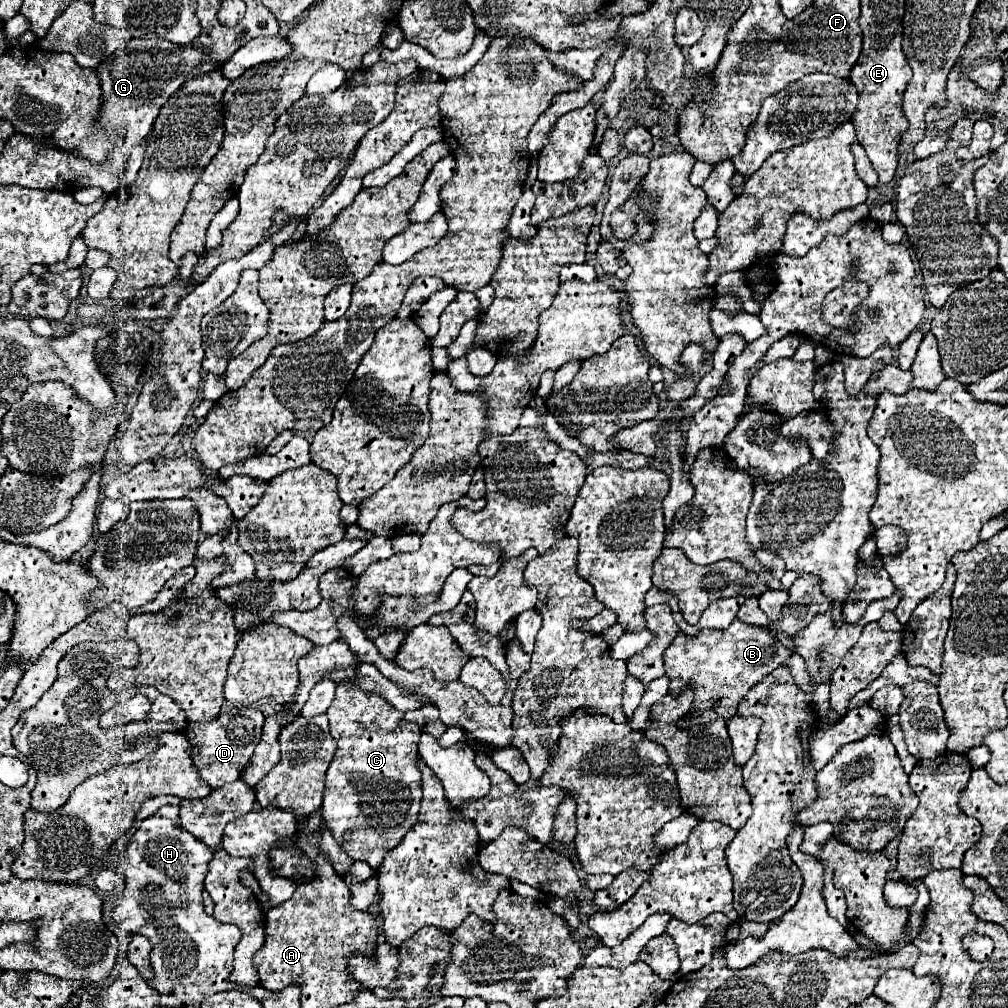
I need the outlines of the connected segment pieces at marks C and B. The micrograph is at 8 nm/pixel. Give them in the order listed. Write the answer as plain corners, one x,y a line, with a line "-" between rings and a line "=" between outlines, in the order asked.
350,668
350,672
328,676
338,682
336,698
326,712
336,740
336,754
326,772
322,818
350,858
364,860
378,870
386,852
406,836
418,818
422,800
418,736
422,730
418,724
406,722
404,714
378,694
350,686
354,672
356,668
=
736,618
728,630
706,628
694,640
678,634
664,652
664,668
670,678
670,694
676,696
686,684
690,684
696,692
694,708
690,712
704,712
702,722
710,722
714,718
734,716
738,700
742,700
754,684
784,664
792,654
794,652
772,636
768,628
742,624

